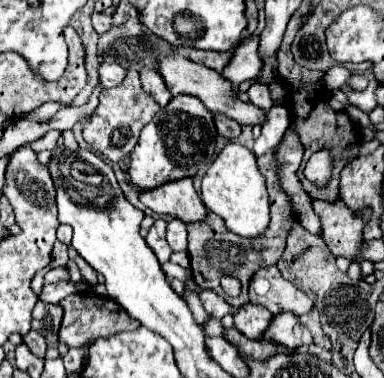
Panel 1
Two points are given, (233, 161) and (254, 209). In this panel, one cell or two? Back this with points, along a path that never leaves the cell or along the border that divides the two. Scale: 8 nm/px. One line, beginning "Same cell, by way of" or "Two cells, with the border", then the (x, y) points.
Same cell, by way of (241, 185)

